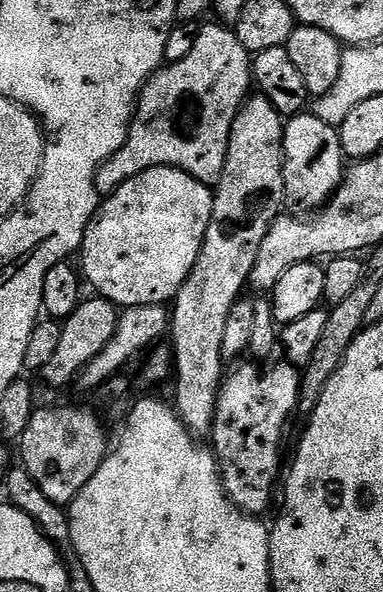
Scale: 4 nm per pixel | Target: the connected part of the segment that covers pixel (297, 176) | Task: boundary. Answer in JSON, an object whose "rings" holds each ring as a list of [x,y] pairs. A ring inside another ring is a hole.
{"rings":[[[306,111],[285,123],[285,204],[290,210],[309,215],[333,198],[347,172],[347,156],[338,130]]]}

